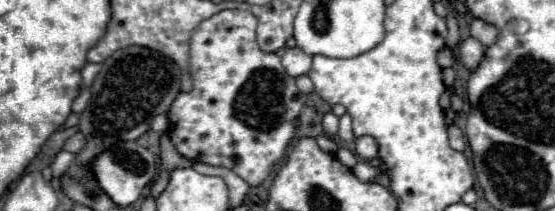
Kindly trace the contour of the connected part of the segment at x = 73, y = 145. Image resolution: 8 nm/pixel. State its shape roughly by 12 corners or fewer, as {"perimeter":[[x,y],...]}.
{"perimeter":[[82,132],[66,140],[64,150],[78,154],[86,144]]}

